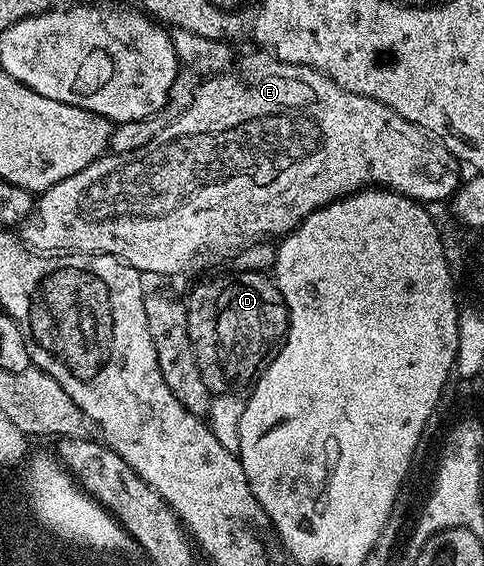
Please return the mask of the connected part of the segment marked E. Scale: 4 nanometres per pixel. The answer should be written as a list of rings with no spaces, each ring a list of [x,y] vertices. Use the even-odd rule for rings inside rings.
[[[261,49],[254,52],[254,55],[245,55],[242,59],[240,56],[229,70],[218,75],[210,75],[204,81],[198,82],[197,92],[189,108],[178,119],[166,123],[162,131],[155,133],[155,137],[147,141],[147,145],[122,155],[106,153],[91,165],[87,165],[87,169],[79,169],[79,173],[40,192],[36,196],[33,210],[30,211],[24,223],[20,224],[21,242],[38,253],[113,255],[146,276],[177,275],[180,271],[195,266],[196,263],[209,263],[212,259],[221,259],[229,254],[232,256],[254,241],[273,237],[269,235],[284,236],[294,227],[299,226],[317,208],[325,207],[328,203],[342,199],[345,195],[352,195],[353,192],[368,188],[370,185],[397,191],[400,195],[416,199],[418,203],[426,205],[434,205],[433,203],[439,202],[440,199],[448,200],[457,190],[463,179],[462,168],[455,156],[428,131],[399,117],[395,109],[371,97],[363,97],[359,93],[351,93],[343,89],[322,71],[317,71],[313,67],[304,67],[301,64],[288,63]]]

